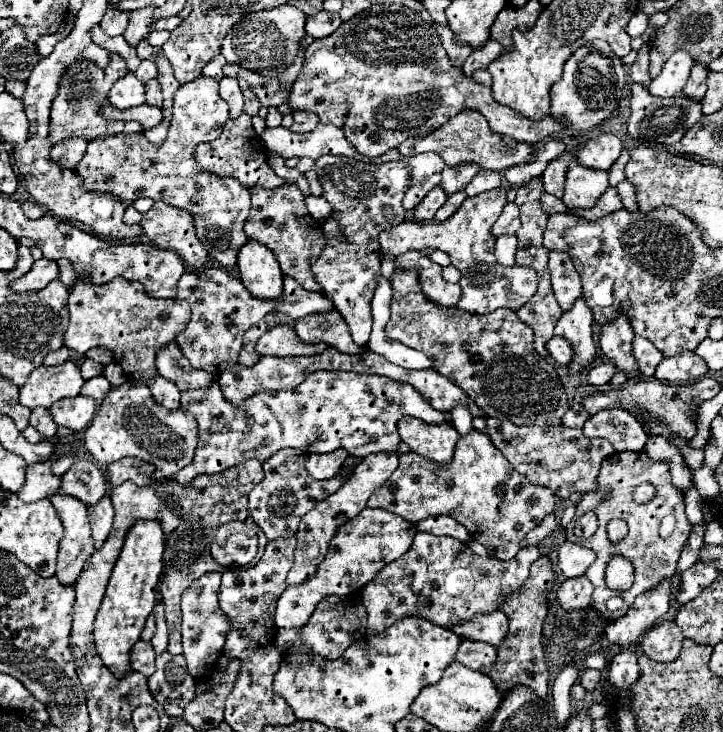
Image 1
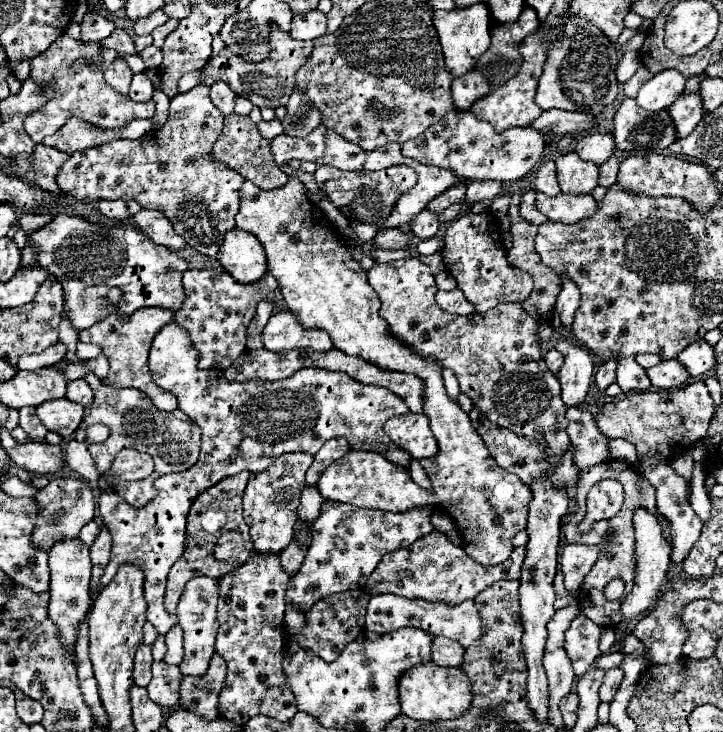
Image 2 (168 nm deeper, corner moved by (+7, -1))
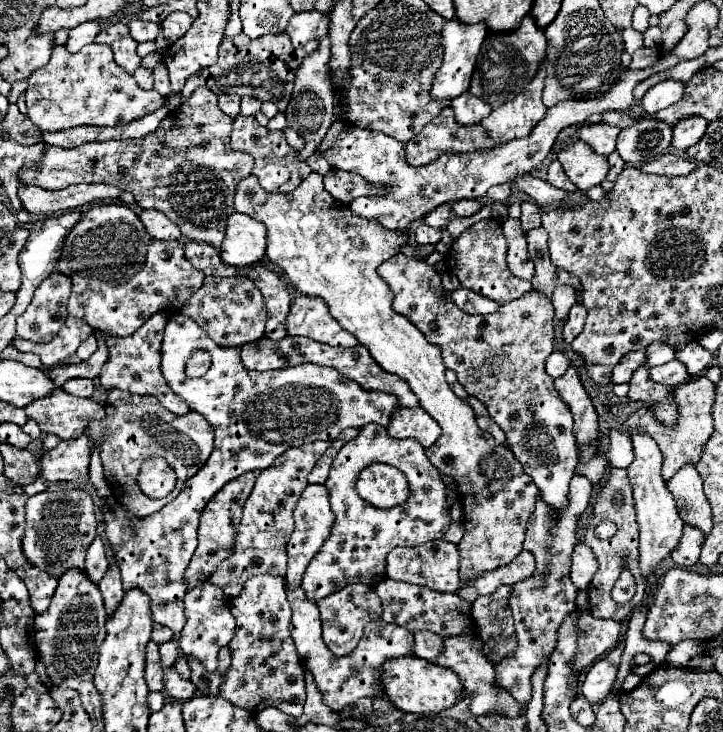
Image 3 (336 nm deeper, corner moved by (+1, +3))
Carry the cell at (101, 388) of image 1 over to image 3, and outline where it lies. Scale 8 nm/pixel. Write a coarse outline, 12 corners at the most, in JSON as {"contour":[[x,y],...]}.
{"contour":[[74,378],[62,386],[68,394],[90,398],[94,382],[88,378]]}

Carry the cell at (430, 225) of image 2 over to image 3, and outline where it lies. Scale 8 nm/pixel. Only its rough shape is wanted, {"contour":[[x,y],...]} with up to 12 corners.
{"contour":[[428,224],[416,228],[418,244],[436,244],[442,230]]}

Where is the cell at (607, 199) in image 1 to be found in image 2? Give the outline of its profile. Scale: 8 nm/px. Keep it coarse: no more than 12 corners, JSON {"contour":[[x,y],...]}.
{"contour":[[536,192],[536,208],[552,222],[592,216],[592,196]]}

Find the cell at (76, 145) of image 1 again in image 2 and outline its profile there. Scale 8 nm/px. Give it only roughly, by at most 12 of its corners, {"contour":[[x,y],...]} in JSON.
{"contour":[[36,144],[32,156],[12,158],[14,174],[42,190],[70,154]]}

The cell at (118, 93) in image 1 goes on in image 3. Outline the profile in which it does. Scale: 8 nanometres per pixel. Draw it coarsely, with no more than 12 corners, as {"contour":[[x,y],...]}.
{"contour":[[134,38],[112,42],[114,62],[128,74],[140,66]]}

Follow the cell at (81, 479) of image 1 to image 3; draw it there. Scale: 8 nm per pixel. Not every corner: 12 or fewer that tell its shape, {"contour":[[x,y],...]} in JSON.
{"contour":[[46,488],[26,502],[26,558],[60,578],[84,568],[92,494]]}

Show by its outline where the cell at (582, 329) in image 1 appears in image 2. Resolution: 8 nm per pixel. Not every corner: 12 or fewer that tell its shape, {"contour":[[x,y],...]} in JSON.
{"contour":[[570,338],[556,350],[566,408],[580,406],[592,380],[594,356]]}

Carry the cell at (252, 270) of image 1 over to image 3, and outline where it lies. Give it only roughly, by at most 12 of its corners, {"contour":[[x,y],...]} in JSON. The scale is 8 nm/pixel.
{"contour":[[234,212],[220,252],[228,266],[252,266],[266,252],[266,228]]}

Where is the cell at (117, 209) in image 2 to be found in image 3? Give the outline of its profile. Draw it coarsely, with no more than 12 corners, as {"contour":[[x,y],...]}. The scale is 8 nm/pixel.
{"contour":[[74,184],[62,190],[18,188],[32,214],[74,210],[106,198],[118,202],[120,188]]}

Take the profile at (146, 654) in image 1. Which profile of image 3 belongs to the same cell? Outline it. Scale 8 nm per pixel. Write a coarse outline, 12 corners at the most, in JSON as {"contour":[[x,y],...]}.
{"contour":[[158,644],[146,648],[146,684],[162,690],[162,664]]}

